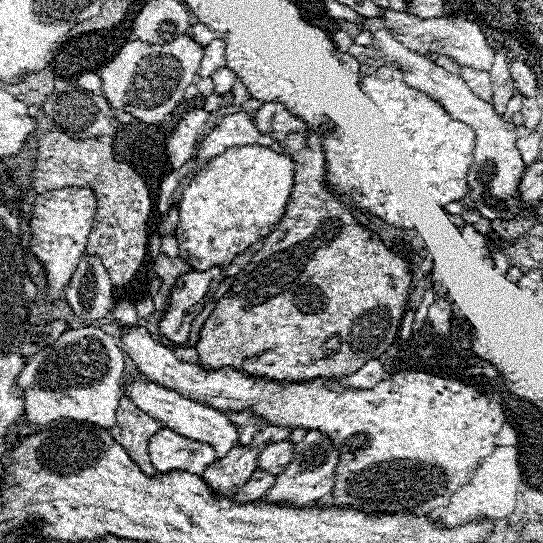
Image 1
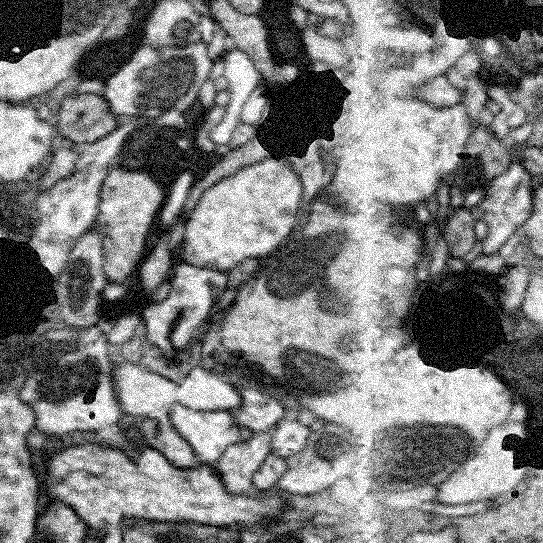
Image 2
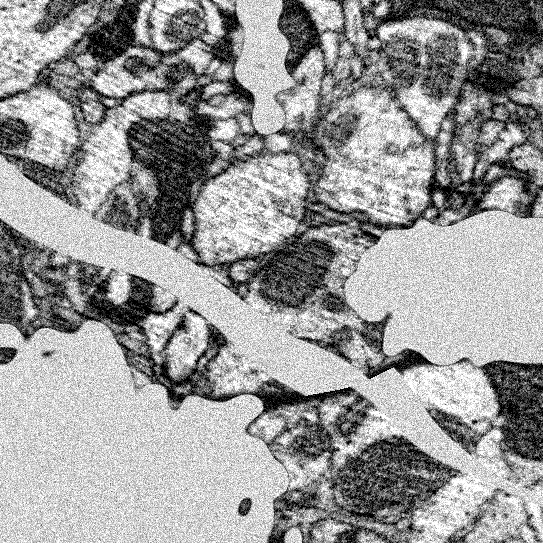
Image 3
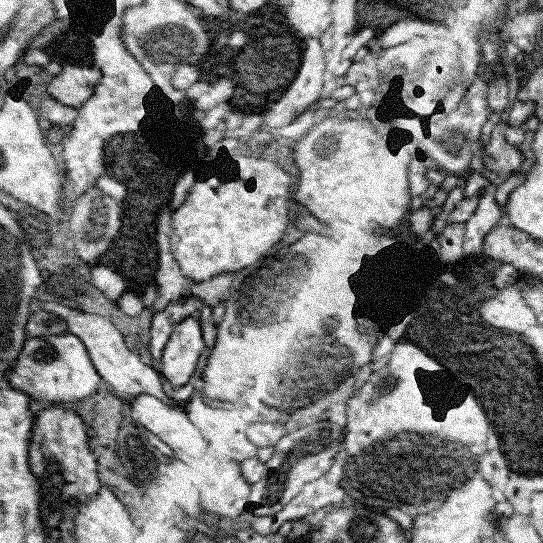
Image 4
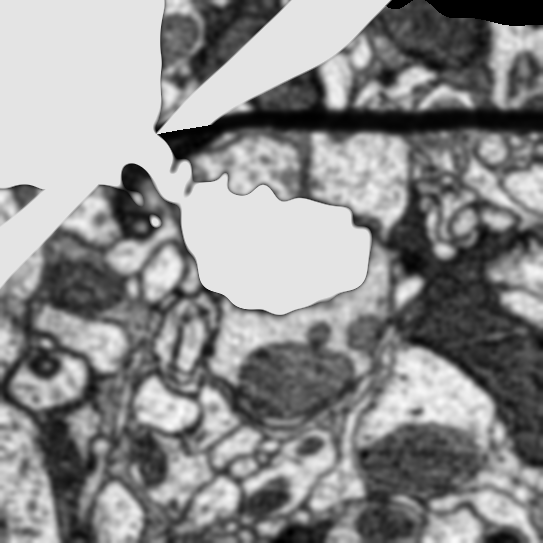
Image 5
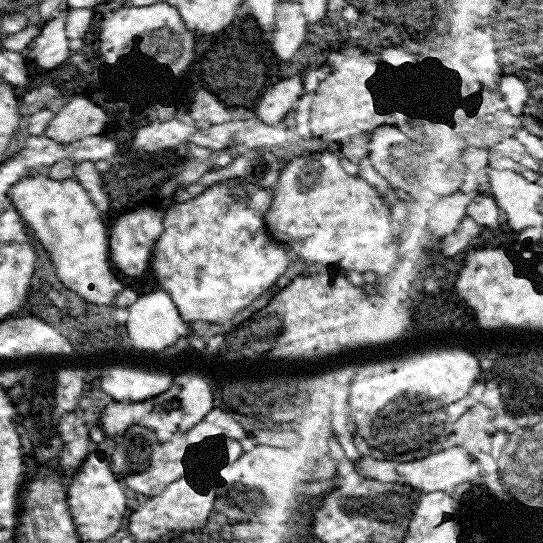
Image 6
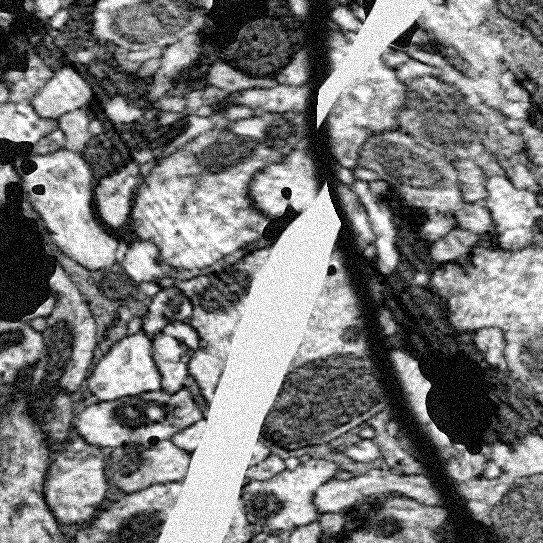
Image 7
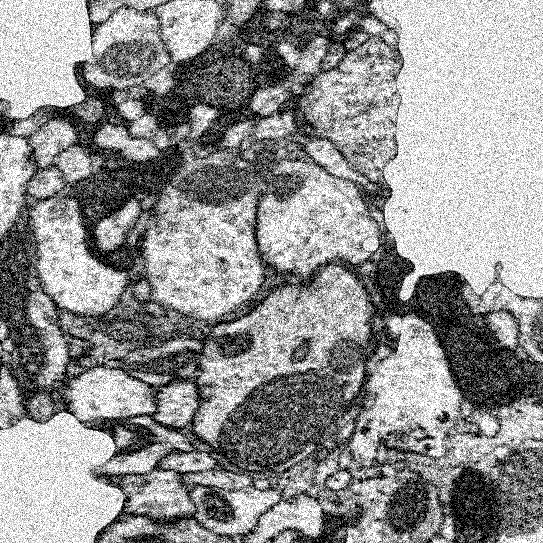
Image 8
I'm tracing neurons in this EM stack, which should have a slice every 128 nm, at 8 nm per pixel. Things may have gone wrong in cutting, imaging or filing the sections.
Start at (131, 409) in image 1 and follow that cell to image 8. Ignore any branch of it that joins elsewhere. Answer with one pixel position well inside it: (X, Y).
(158, 493)

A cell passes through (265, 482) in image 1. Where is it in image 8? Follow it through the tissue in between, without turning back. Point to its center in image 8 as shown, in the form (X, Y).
(214, 479)

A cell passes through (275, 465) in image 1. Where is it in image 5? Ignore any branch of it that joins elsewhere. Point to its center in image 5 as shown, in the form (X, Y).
(244, 442)

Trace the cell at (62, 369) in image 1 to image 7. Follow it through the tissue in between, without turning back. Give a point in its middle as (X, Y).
(11, 348)

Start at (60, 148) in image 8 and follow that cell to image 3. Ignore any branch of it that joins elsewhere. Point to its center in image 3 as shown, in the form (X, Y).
(139, 68)

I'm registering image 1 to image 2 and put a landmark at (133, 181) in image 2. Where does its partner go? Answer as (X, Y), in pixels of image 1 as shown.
(126, 180)

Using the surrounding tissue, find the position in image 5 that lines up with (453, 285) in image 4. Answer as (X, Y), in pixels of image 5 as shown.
(467, 274)

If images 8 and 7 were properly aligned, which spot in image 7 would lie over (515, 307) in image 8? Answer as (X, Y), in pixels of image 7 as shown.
(494, 325)

